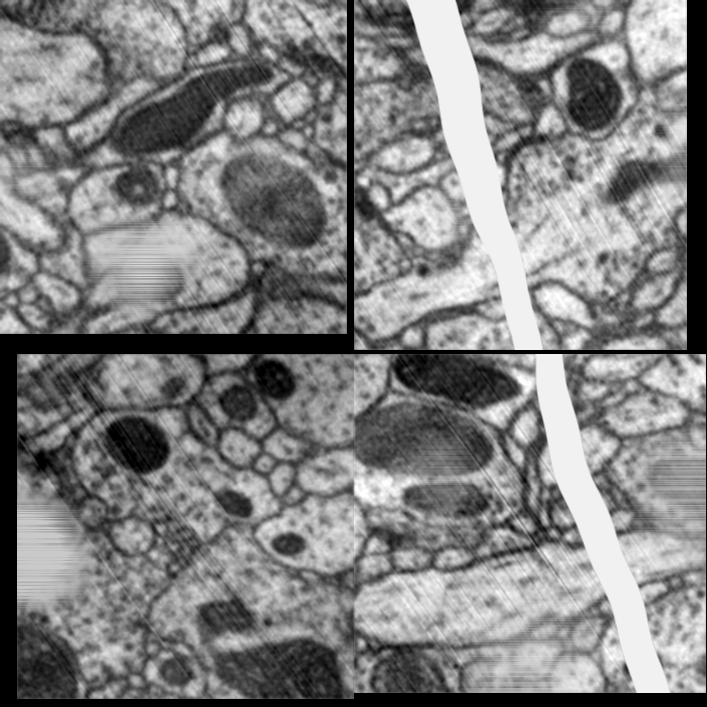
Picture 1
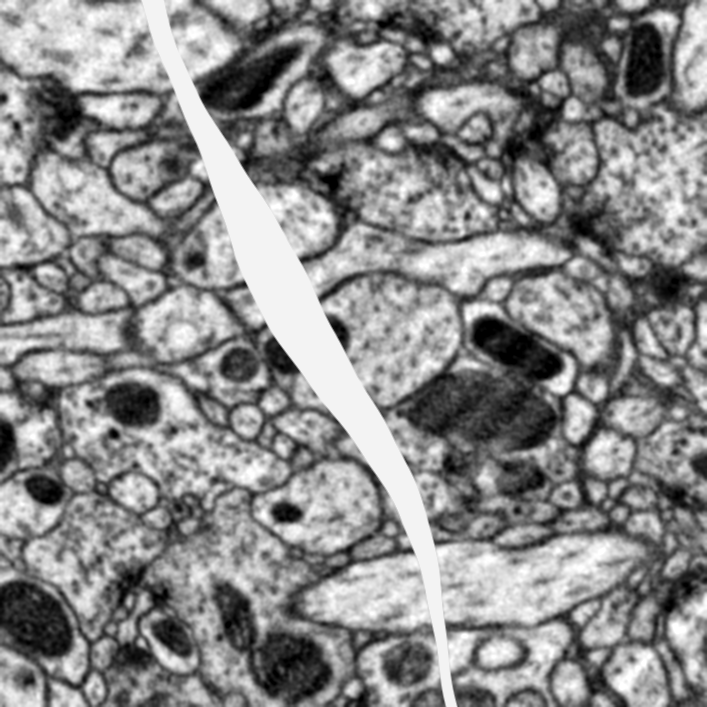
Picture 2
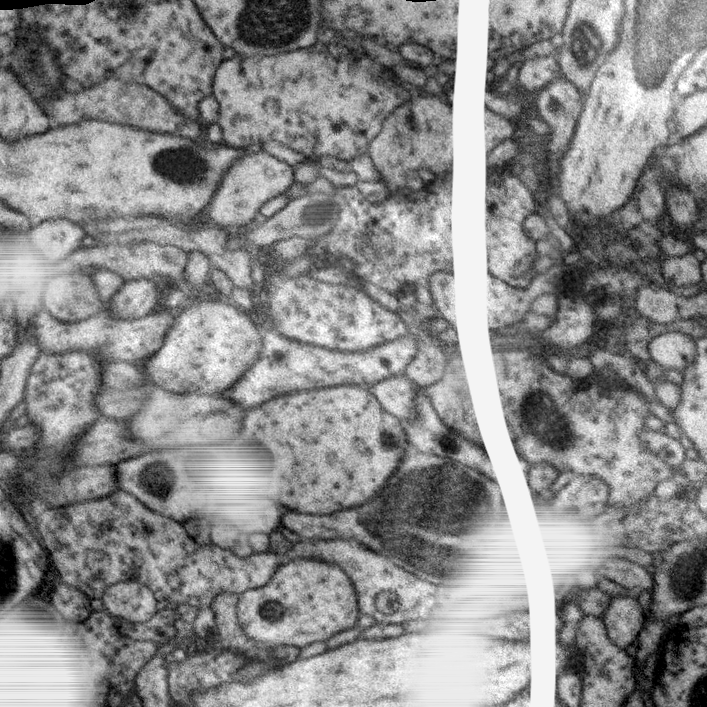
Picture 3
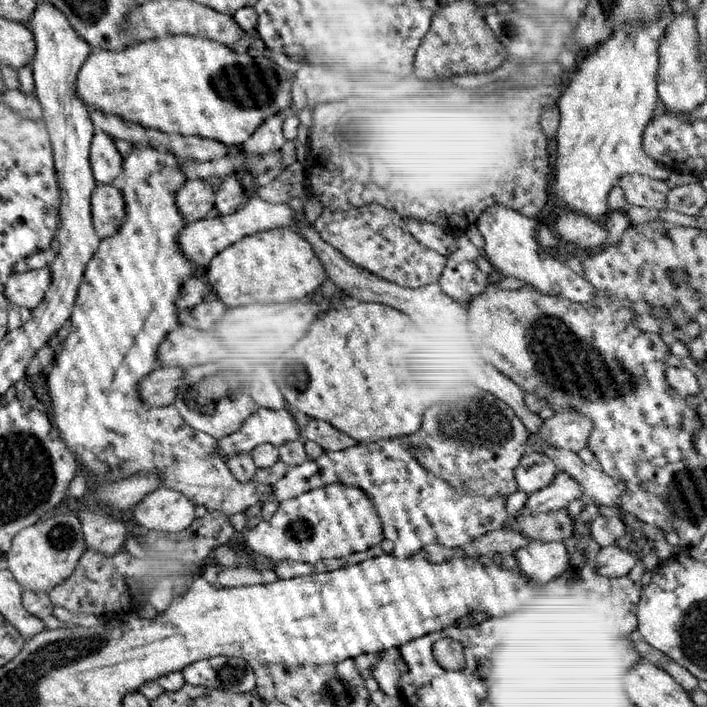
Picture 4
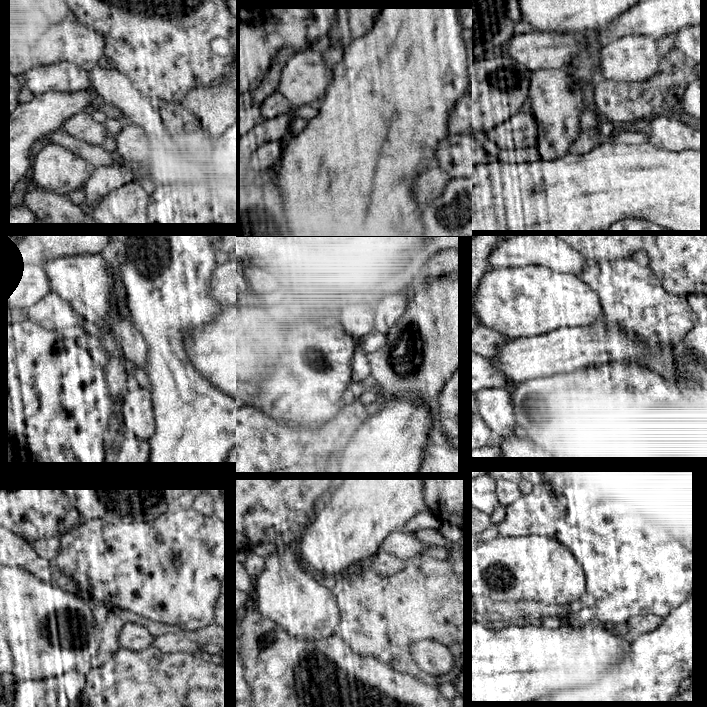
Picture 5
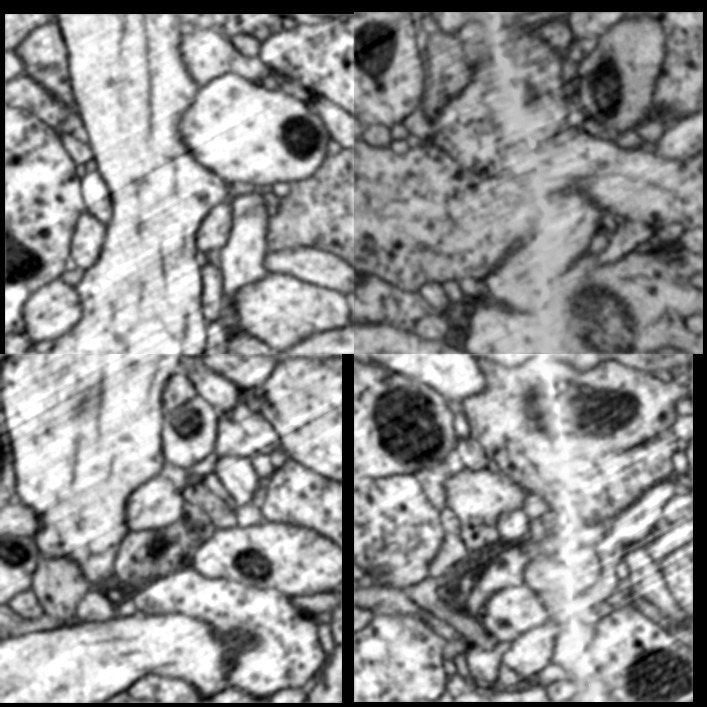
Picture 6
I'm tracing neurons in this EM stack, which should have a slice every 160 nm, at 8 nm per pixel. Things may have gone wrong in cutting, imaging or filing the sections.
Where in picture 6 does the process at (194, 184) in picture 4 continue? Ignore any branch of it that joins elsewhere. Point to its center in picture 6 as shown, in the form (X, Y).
(212, 234)

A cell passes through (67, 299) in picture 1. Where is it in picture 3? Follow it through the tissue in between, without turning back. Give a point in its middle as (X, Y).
(120, 406)

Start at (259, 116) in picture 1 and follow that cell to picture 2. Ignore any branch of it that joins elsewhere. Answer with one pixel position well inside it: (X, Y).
(304, 104)

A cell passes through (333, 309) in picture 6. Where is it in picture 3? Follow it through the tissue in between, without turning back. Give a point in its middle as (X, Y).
(213, 345)

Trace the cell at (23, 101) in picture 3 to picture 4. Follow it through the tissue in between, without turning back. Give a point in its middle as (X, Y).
(58, 53)

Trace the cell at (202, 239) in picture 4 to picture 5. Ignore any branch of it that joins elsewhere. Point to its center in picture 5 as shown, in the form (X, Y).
(535, 248)

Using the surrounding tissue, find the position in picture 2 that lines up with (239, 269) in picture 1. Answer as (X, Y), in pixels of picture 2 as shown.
(322, 230)

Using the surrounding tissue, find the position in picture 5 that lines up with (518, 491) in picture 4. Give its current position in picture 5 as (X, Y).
(40, 85)

